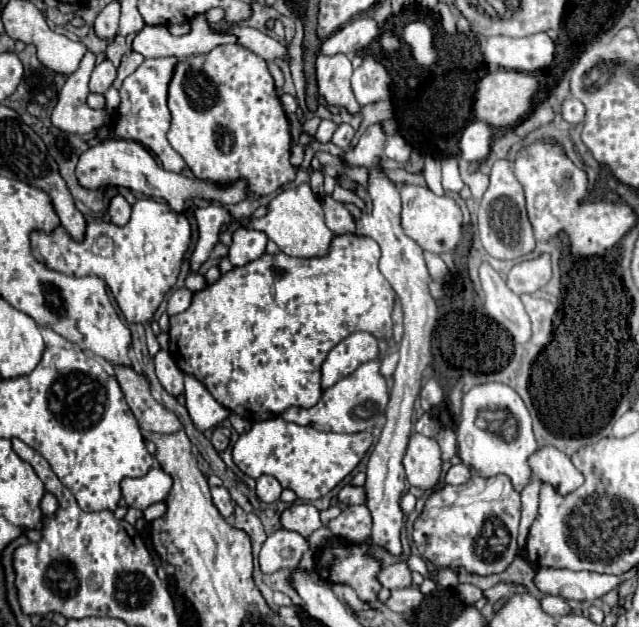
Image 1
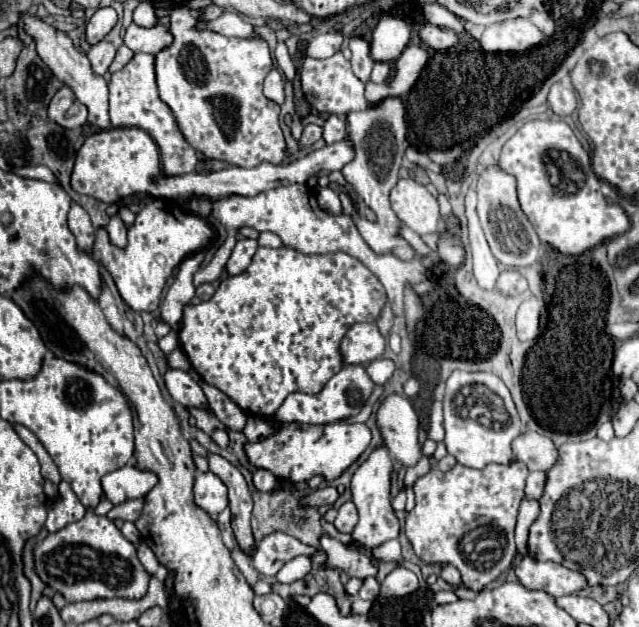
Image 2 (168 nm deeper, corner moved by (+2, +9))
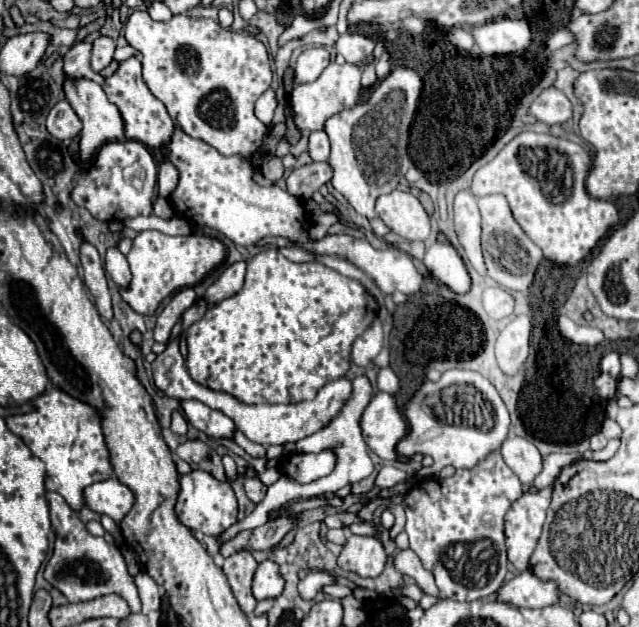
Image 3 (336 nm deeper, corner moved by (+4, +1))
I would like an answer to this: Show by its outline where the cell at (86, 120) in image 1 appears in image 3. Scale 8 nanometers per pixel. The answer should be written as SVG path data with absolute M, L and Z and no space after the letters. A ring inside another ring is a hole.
M60 100L48 114L46 120L46 128L48 132L58 138L58 140L66 140L66 138L74 138L78 136L78 132L82 130L82 122L76 116L76 112L72 110L72 106L68 104L68 100Z

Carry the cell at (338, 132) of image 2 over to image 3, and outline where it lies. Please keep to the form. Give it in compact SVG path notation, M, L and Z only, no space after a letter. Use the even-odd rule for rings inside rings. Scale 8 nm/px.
M318 130L318 132L312 132L312 134L310 134L310 140L308 140L308 154L310 154L312 162L326 162L326 160L328 160L330 142L328 142L326 132Z

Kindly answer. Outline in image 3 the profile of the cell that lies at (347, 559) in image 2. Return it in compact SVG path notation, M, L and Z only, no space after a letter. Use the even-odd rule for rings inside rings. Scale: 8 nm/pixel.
M310 572L306 574L300 582L298 582L298 592L304 600L312 600L316 596L316 592L324 586L324 584L332 584L334 578L330 574L324 572Z

